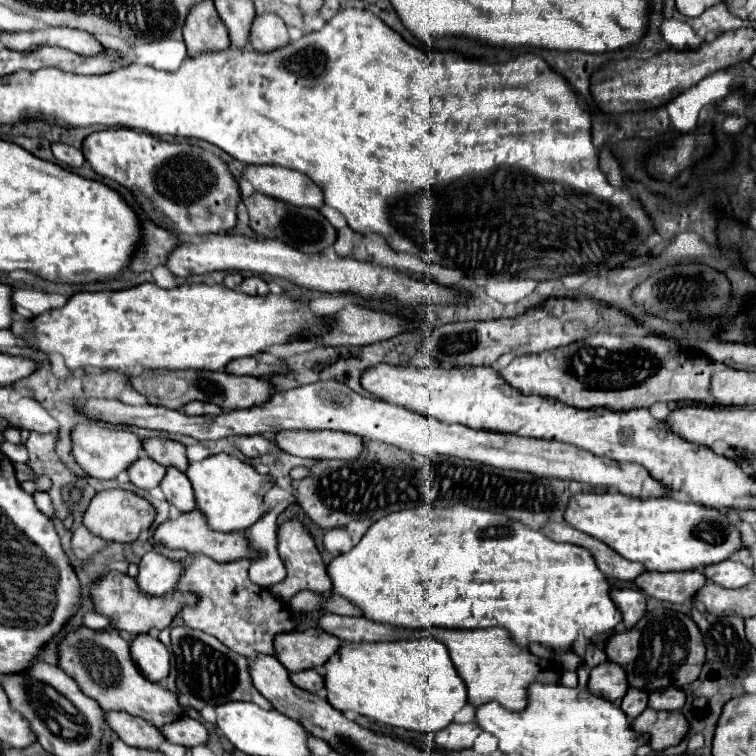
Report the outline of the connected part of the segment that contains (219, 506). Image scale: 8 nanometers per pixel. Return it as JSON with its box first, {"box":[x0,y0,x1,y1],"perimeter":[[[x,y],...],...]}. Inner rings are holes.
{"box":[187,454,275,532],"perimeter":[[[215,454],[201,462],[191,462],[187,468],[187,478],[193,484],[197,508],[207,516],[209,526],[219,532],[247,530],[253,526],[267,512],[263,496],[275,486],[269,476],[259,474],[251,464],[229,454]]]}

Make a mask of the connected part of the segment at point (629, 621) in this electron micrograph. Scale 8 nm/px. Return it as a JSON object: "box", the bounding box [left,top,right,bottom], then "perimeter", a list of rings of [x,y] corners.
{"box":[611,588,647,628],"perimeter":[[[627,588],[625,590],[613,590],[611,598],[617,604],[617,608],[623,612],[623,626],[625,628],[633,628],[633,624],[637,624],[641,620],[641,616],[645,614],[647,598],[643,592],[627,590]]]}

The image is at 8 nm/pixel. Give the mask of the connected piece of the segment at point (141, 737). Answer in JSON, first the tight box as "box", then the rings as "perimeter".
{"box":[107,712,165,750],"perimeter":[[[109,712],[107,726],[129,746],[137,746],[145,750],[159,750],[161,744],[165,742],[165,736],[161,730],[125,712]]]}

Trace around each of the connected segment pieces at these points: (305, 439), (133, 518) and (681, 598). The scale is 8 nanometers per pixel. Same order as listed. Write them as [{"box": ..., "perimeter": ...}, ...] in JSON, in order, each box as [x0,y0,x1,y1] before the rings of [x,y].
[{"box":[273,430,363,460],"perimeter":[[[285,430],[277,432],[273,440],[283,452],[299,458],[351,460],[363,452],[363,442],[359,436],[335,430]]]},{"box":[83,490,155,542],"perimeter":[[[105,490],[99,492],[83,518],[83,524],[99,538],[107,542],[135,542],[143,530],[149,530],[155,520],[155,508],[141,496],[125,490]]]},{"box":[635,570,707,604],"perimeter":[[[699,570],[693,572],[645,572],[635,584],[649,596],[673,604],[693,602],[695,594],[707,582],[705,574]]]}]

